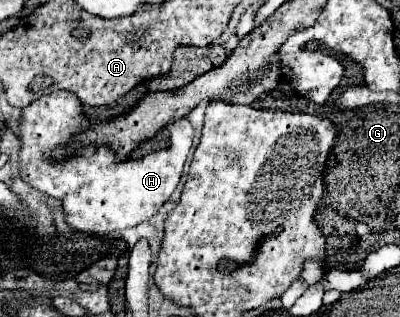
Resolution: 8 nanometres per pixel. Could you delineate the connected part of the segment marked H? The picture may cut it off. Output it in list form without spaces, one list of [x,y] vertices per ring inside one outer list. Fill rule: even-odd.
[[[55,91],[21,109],[23,147],[19,161],[23,169],[23,181],[55,199],[61,199],[67,223],[79,231],[103,235],[151,219],[173,195],[181,179],[181,171],[193,143],[191,123],[187,119],[169,123],[169,147],[145,155],[139,161],[131,159],[131,163],[115,163],[115,155],[111,155],[111,151],[105,147],[91,147],[91,151],[83,151],[83,155],[77,155],[75,159],[51,163],[49,151],[63,143],[71,143],[71,135],[75,135],[79,127],[87,127],[87,123],[89,119],[81,113],[79,99],[69,91]]]

